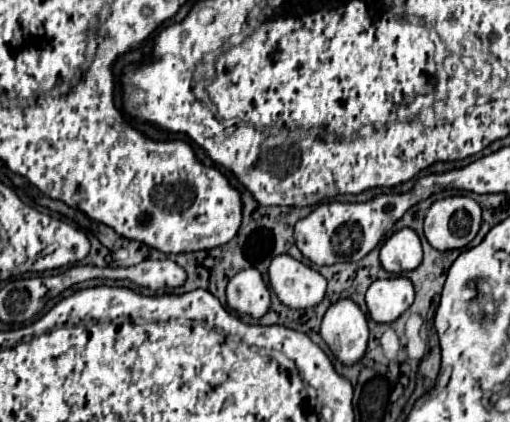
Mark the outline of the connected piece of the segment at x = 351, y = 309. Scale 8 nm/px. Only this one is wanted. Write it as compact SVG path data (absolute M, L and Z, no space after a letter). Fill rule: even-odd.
M337 301L323 317L321 337L343 365L355 365L367 351L367 319L353 301Z

